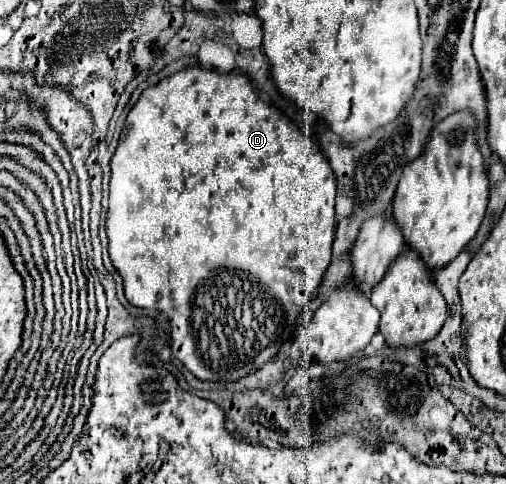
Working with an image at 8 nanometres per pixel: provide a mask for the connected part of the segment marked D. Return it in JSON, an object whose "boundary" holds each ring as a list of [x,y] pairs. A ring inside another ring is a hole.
{"boundary":[[[199,65],[185,67],[141,93],[137,105],[127,115],[125,133],[121,135],[117,151],[111,159],[107,219],[109,253],[115,269],[123,277],[125,297],[129,303],[157,309],[169,317],[173,357],[179,359],[197,379],[235,381],[275,357],[279,347],[293,337],[293,325],[331,263],[331,243],[335,237],[335,185],[337,179],[333,169],[315,141],[305,137],[287,117],[283,117],[277,107],[265,105],[255,93],[247,75],[239,71],[221,73],[217,69],[203,69]]]}

